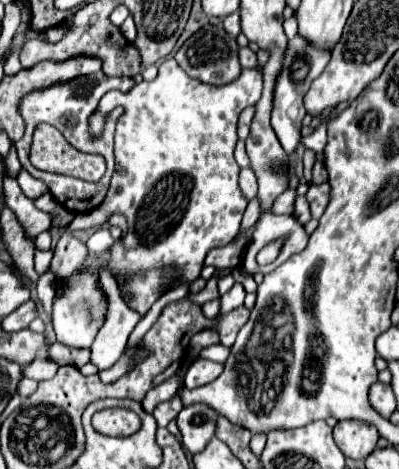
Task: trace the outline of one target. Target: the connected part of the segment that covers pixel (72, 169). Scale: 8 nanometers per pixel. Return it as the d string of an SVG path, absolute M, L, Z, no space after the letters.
M47 123L39 124L34 131L30 160L40 170L74 176L86 182L96 182L106 172L104 156L76 150L58 129Z

